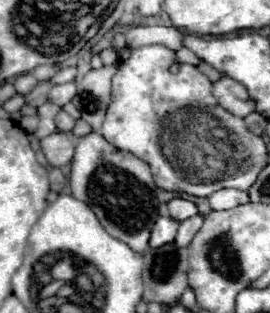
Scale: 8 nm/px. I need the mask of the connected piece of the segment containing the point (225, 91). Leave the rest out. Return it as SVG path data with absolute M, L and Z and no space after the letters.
M222 76L222 80L212 84L212 94L224 110L238 118L246 118L250 112L254 112L254 102L246 88L228 76Z

